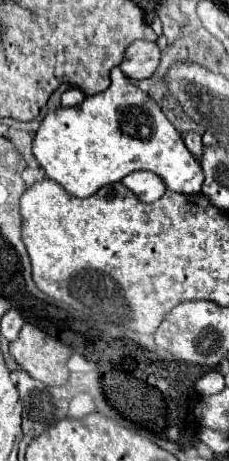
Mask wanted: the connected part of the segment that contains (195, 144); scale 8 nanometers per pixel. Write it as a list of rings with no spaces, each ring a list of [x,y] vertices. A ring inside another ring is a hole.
[[[187,133],[187,135],[183,135],[183,143],[185,143],[185,147],[191,151],[191,155],[197,157],[197,161],[199,161],[199,159],[201,159],[201,153],[203,153],[201,135],[199,135],[199,133]]]

